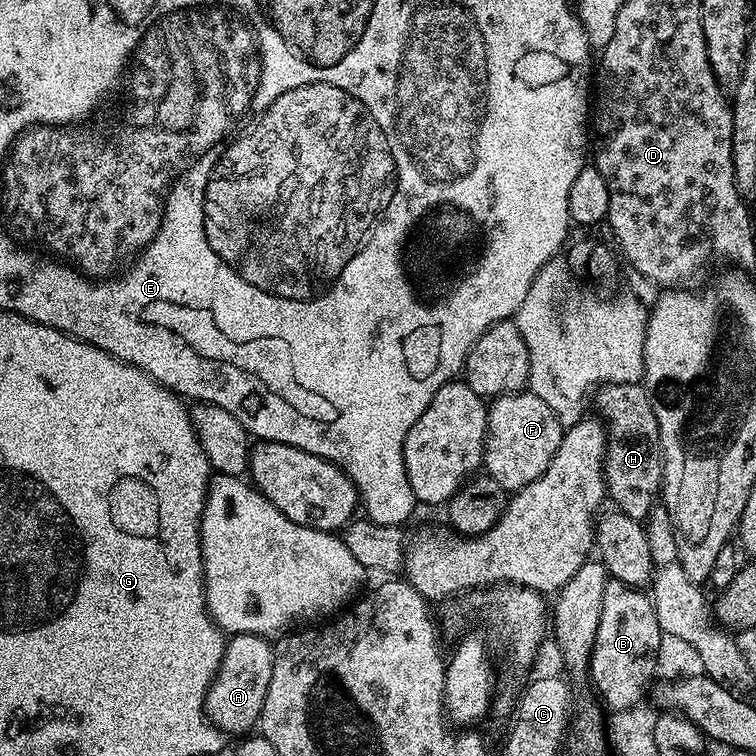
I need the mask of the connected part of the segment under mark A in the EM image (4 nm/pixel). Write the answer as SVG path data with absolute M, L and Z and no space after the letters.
M233 635L225 643L220 669L204 699L204 711L209 721L229 737L240 738L251 733L260 722L266 690L270 690L270 674L274 674L273 645L263 636Z

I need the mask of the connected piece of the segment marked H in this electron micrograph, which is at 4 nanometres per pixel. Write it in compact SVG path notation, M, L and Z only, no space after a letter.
M643 383L605 384L595 393L594 401L600 407L599 419L606 425L608 452L604 455L604 487L609 501L630 518L647 521L648 512L661 495L660 483L664 481L664 461L660 459L660 435L658 418L654 418L652 396Z

